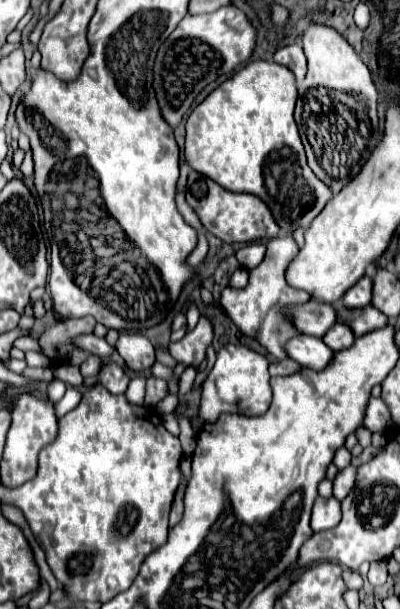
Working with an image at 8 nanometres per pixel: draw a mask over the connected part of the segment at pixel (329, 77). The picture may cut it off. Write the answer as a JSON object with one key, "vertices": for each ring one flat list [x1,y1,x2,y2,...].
{"vertices":[[311,23,301,37,303,51,307,57,307,75,305,85,307,87,329,87,345,93,359,93,365,97,369,105,369,115,375,113,377,103,377,89,371,89,371,73,367,73,367,65,361,61,361,57,355,53,355,49,349,45,349,41,333,27]]}

